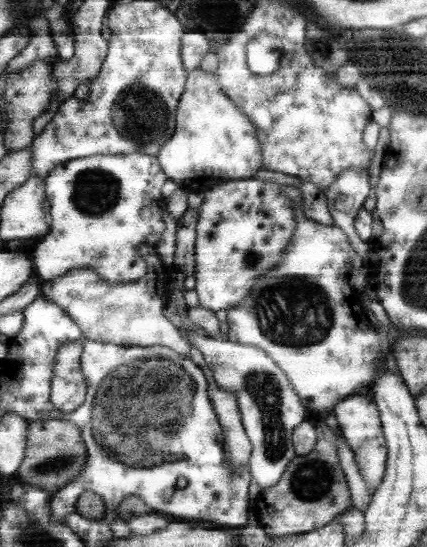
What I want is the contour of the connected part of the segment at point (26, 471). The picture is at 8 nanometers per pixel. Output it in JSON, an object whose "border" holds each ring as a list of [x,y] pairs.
{"border":[[[51,419],[30,423],[28,451],[21,465],[19,476],[26,486],[35,486],[52,492],[59,492],[73,480],[87,462],[87,451],[82,432],[67,420]]]}

